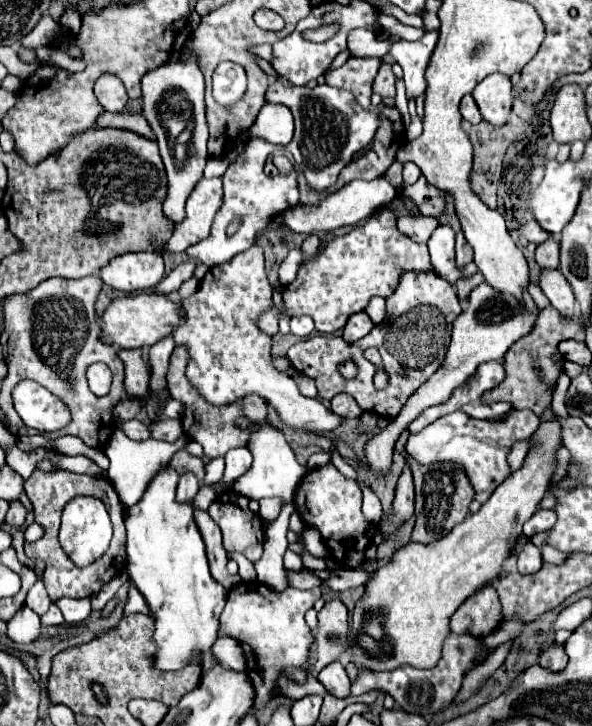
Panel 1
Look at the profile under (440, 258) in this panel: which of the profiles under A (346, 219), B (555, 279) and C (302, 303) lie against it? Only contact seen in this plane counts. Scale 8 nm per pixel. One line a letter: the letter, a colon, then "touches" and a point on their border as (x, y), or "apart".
A: apart
B: apart
C: touches (429, 257)

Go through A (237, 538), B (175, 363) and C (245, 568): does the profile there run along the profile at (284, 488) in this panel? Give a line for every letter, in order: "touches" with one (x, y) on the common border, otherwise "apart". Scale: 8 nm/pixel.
A: touches (240, 494)
B: touches (245, 430)
C: apart

